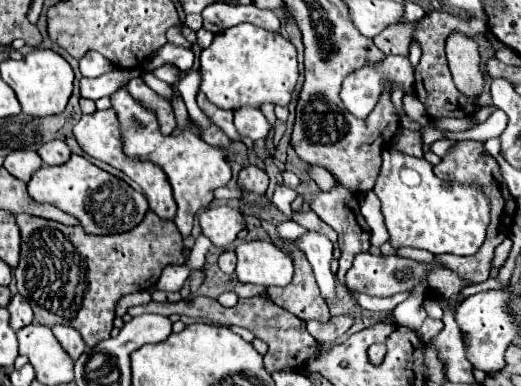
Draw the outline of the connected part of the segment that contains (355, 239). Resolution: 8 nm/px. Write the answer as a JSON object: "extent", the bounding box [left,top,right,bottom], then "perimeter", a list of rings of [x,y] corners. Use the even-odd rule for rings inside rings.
{"extent":[311,185,371,285],"perimeter":[[[337,185],[333,191],[329,193],[319,193],[313,201],[311,201],[311,209],[327,223],[331,225],[337,235],[339,235],[339,249],[341,249],[341,257],[338,259],[337,279],[341,281],[341,285],[345,285],[345,275],[352,266],[353,259],[357,253],[361,251],[369,251],[371,243],[369,243],[369,231],[363,223],[363,217],[359,215],[359,199],[355,193],[351,193],[349,189],[345,189],[343,185]]]}

